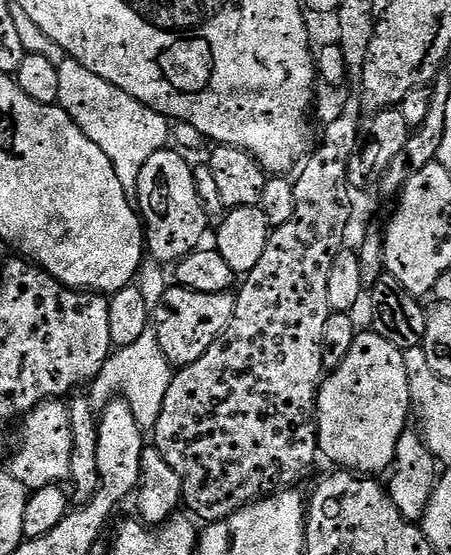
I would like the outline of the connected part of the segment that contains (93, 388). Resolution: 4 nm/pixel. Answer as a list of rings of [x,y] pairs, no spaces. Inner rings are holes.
[[[150,328],[143,332],[138,341],[110,355],[104,363],[103,370],[90,383],[90,404],[95,410],[100,410],[105,408],[110,400],[121,397],[131,406],[141,428],[151,430],[157,425],[159,414],[162,413],[163,399],[166,397],[167,387],[173,380],[173,374],[173,366],[163,354],[158,336]]]

